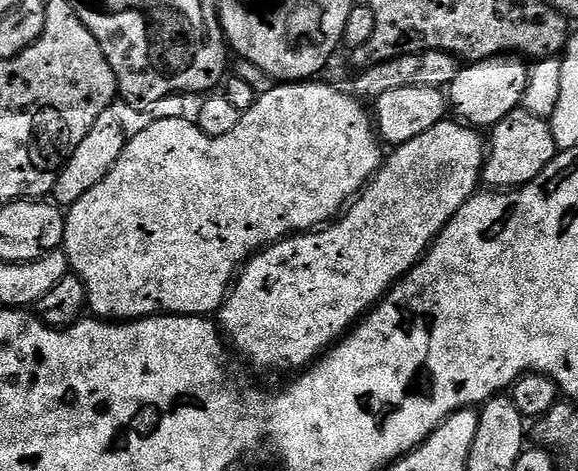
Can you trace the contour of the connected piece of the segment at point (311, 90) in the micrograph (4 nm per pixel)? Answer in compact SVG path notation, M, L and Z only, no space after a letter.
M282 81L271 91L262 91L258 99L252 105L252 109L242 112L240 117L240 125L236 125L236 129L232 129L232 133L224 133L224 137L208 137L203 131L198 128L197 122L186 119L158 119L155 123L147 125L143 131L138 131L129 136L126 141L124 153L120 153L120 161L116 161L116 165L112 165L112 169L108 173L108 177L104 177L104 181L100 181L100 185L96 185L96 189L88 189L88 193L84 193L84 197L80 197L80 201L76 201L65 212L66 224L64 225L64 241L61 245L61 250L65 251L70 269L73 274L77 275L78 280L84 285L86 290L86 306L91 316L97 317L103 321L129 321L132 319L147 319L150 315L200 315L203 317L213 316L215 313L222 310L222 302L226 296L242 266L247 259L257 255L264 248L272 246L274 243L279 243L281 239L287 238L295 233L305 233L315 230L335 219L342 214L344 208L365 188L371 177L382 168L382 160L384 158L384 147L378 137L378 132L374 125L371 112L368 110L367 104L363 100L355 97L349 90L337 91L330 83L318 83L319 81Z

